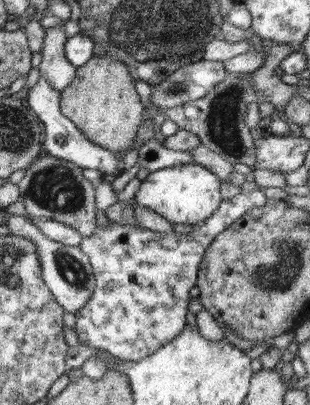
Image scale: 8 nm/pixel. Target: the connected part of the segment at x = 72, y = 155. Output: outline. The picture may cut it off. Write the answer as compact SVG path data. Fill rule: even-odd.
M40 77L38 83L27 93L23 94L23 97L28 107L39 117L43 125L44 153L71 161L79 168L97 169L102 172L103 177L108 181L112 181L113 178L122 172L122 161L117 159L115 153L92 143L92 140L88 140L72 120L62 114L59 104L61 93L55 91L47 80Z

